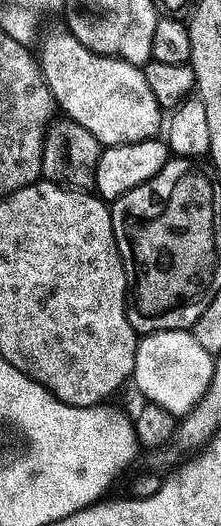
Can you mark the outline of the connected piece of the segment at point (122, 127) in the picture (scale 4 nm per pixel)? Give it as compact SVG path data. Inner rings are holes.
M63 32L44 44L41 69L58 109L63 109L70 121L93 132L100 146L145 142L151 140L151 132L161 132L155 124L165 122L165 114L157 114L160 104L140 67L118 56L89 52L71 33Z

